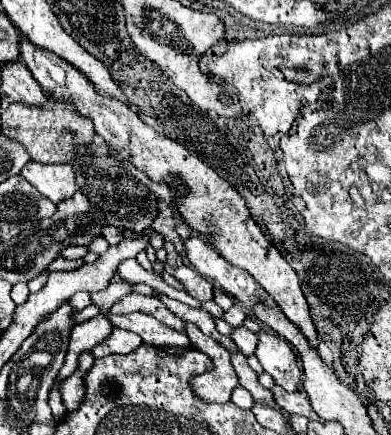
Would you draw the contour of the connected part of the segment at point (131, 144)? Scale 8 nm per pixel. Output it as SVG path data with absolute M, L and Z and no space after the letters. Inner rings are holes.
M26 38L20 42L20 58L26 60L26 66L30 68L32 76L38 80L42 90L58 100L68 100L74 104L76 112L82 118L92 120L94 130L98 136L102 136L110 146L116 146L124 152L128 152L130 164L140 170L148 180L166 184L176 194L176 208L180 216L200 232L202 236L210 238L210 244L234 266L244 268L250 272L256 282L274 298L274 302L284 310L288 320L292 320L302 334L308 338L310 346L316 348L316 328L312 324L312 318L308 314L308 304L300 288L298 274L294 268L284 260L280 250L262 234L262 230L256 226L256 222L250 218L250 210L244 202L244 198L224 180L220 178L210 166L206 166L198 156L190 154L184 146L170 140L168 136L158 134L154 128L150 128L130 106L96 94L94 86L90 86L88 78L78 72L74 66L64 62L52 52L46 52L42 48L32 46Z

